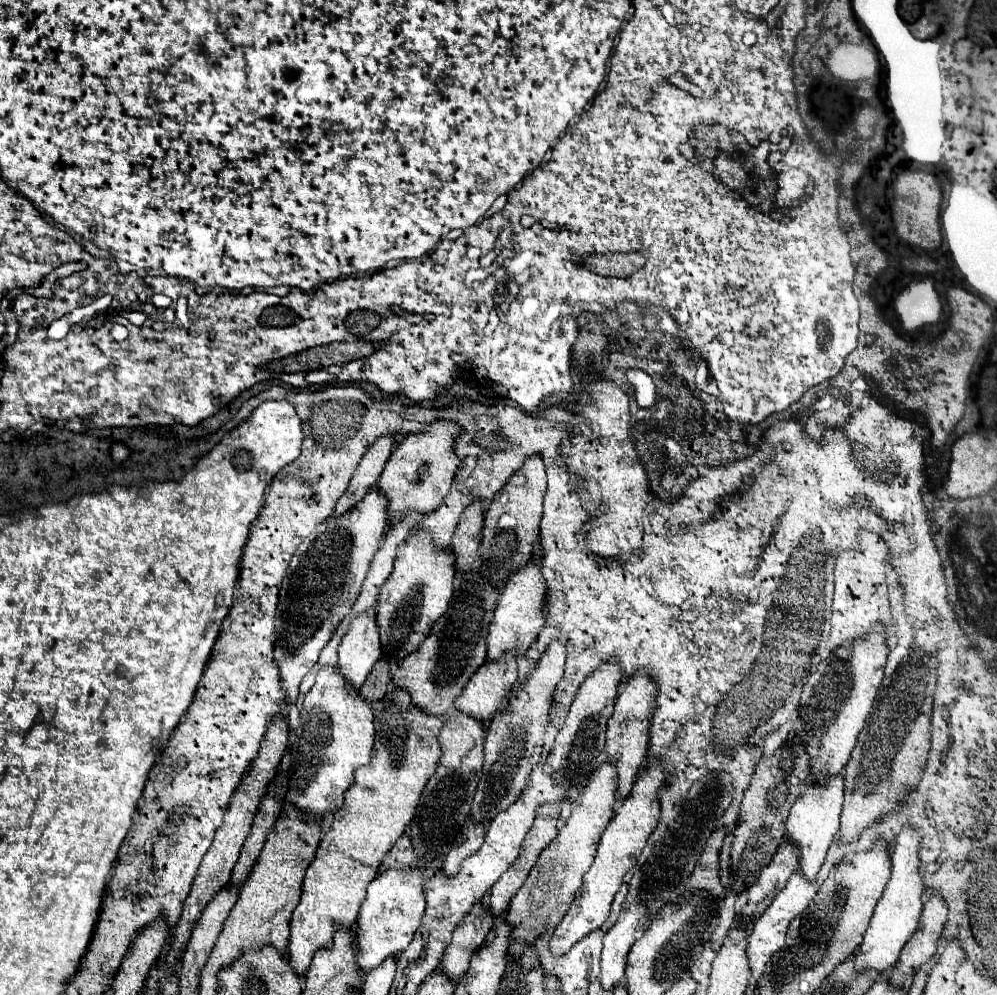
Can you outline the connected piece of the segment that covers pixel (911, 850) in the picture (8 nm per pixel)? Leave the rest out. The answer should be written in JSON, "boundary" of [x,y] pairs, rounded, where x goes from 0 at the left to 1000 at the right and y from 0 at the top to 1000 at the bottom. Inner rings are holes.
{"boundary":[[[907,829],[905,837],[899,841],[899,847],[895,851],[895,879],[887,891],[887,897],[877,914],[877,920],[873,924],[873,930],[869,934],[867,946],[859,958],[857,974],[859,978],[889,978],[895,974],[895,970],[901,966],[905,952],[915,942],[915,938],[921,934],[921,922],[925,918],[925,881],[921,875],[921,853],[923,853],[923,839],[913,831]]]}

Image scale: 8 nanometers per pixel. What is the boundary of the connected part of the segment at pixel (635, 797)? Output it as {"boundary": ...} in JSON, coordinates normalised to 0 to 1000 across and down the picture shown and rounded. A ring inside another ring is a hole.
{"boundary":[[[660,767],[644,773],[644,777],[640,779],[640,783],[634,791],[632,801],[618,813],[618,819],[612,823],[612,827],[602,843],[596,867],[594,867],[592,875],[586,879],[586,887],[582,891],[582,895],[578,895],[578,904],[574,906],[570,918],[566,920],[566,924],[562,926],[562,930],[558,932],[558,936],[552,942],[552,958],[556,962],[564,962],[566,958],[570,958],[570,954],[574,954],[576,948],[586,944],[594,936],[598,936],[610,924],[612,910],[616,906],[616,899],[622,895],[628,875],[638,869],[640,859],[648,849],[648,843],[652,841],[654,833],[660,827],[662,809],[658,803],[658,795],[664,789],[664,785],[666,785],[666,773]]]}

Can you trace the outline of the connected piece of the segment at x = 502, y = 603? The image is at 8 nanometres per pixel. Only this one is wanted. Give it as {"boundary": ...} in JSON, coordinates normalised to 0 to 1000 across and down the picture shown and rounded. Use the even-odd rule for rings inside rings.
{"boundary":[[[532,564],[528,570],[524,570],[508,588],[506,596],[499,602],[495,622],[489,630],[489,640],[487,640],[487,664],[499,664],[506,658],[522,660],[526,658],[532,648],[538,644],[544,628],[546,628],[546,582],[542,576],[542,566]]]}

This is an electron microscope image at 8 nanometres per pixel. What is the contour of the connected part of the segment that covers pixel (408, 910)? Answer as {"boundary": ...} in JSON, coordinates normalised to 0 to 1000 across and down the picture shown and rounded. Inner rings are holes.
{"boundary":[[[389,873],[369,889],[369,902],[361,912],[359,928],[355,934],[355,948],[353,948],[357,968],[363,980],[369,980],[375,972],[383,970],[389,962],[397,962],[409,952],[415,936],[421,930],[425,912],[427,906],[423,899],[421,875]]]}

